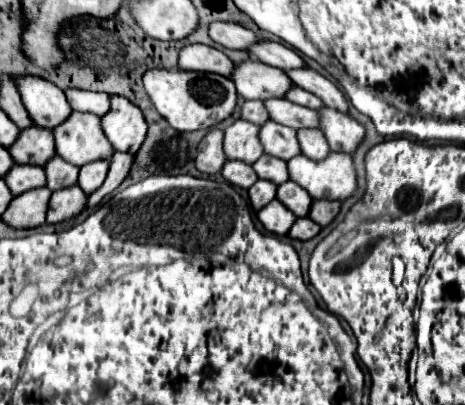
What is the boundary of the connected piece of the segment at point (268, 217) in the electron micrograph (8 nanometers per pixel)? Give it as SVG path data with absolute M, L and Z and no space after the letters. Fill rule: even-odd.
M278 200L268 202L264 208L260 208L256 212L258 220L264 224L266 230L274 232L274 234L288 234L288 228L292 226L292 220L296 220L296 216L292 212L288 212L288 208L284 208L284 204L280 204Z

